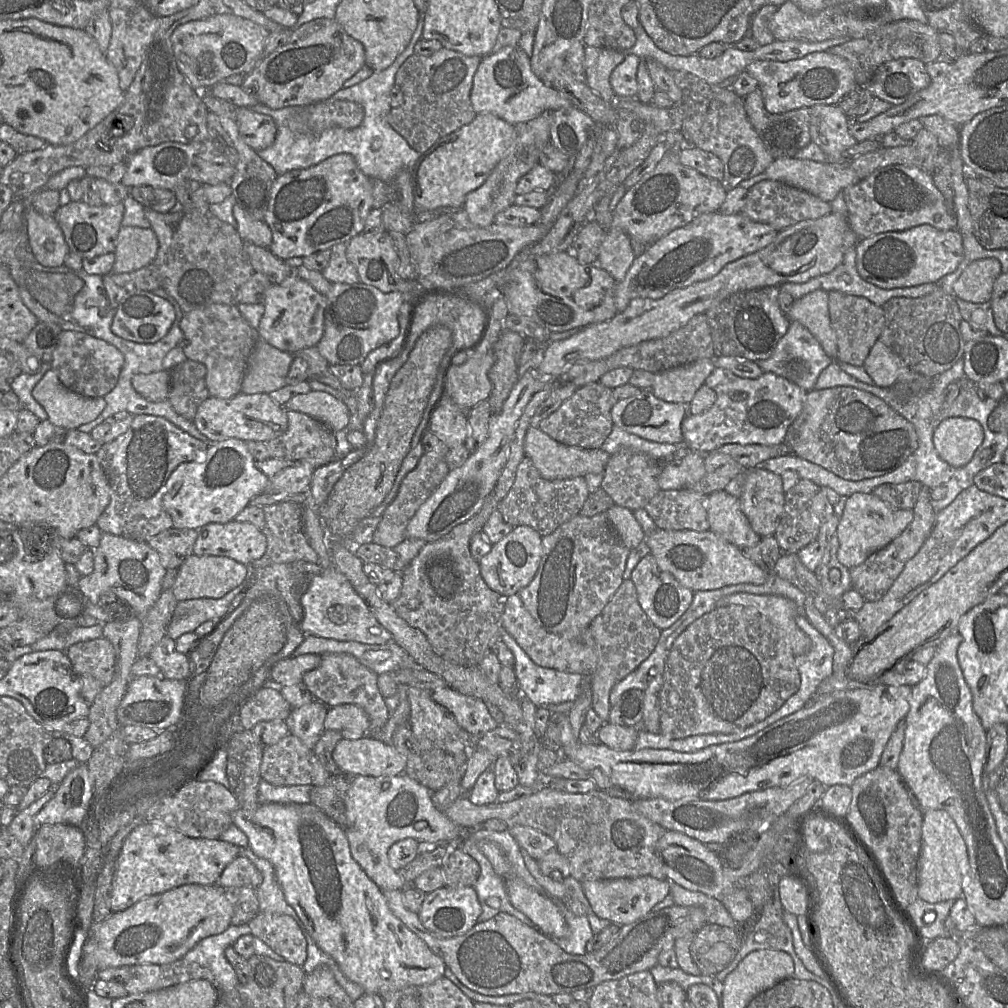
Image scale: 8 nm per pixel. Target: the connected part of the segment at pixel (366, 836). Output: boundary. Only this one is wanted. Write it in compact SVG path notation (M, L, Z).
M405 773L353 777L345 798L344 831L353 859L382 891L404 890L406 887L399 872L388 862L388 851L394 843L413 838L419 842L447 843L454 848L468 834L469 831L452 822L433 805L431 794L429 789Z

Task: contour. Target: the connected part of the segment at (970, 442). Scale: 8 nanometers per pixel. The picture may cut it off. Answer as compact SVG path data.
M949 417L942 420L933 432L933 444L939 457L959 468L974 456L984 439L981 424L966 417Z

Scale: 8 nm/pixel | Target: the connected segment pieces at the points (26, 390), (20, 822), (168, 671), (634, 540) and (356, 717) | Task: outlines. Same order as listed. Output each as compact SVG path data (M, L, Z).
M43 362L38 373L30 375L22 372L10 381L11 388L20 399L23 407L32 412L40 421L48 420L48 415L44 408L34 399L32 390L50 369L52 369L51 362Z
M55 786L52 787L38 800L33 802L27 808L19 811L11 824L7 827L12 834L24 847L33 839L35 835L35 816L41 809L54 797Z
M168 635L151 650L149 657L161 670L164 678L184 680L190 672L190 658L176 649L176 641Z
M615 504L605 513L609 523L627 548L635 549L644 540L645 533L633 511Z
M341 704L328 708L324 720L325 730L361 730L367 734L370 722L365 711L354 704Z

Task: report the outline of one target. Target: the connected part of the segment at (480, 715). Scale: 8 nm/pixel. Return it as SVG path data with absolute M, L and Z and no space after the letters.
M450 687L432 691L431 697L445 707L457 724L471 736L480 736L498 726L482 699L462 694Z

